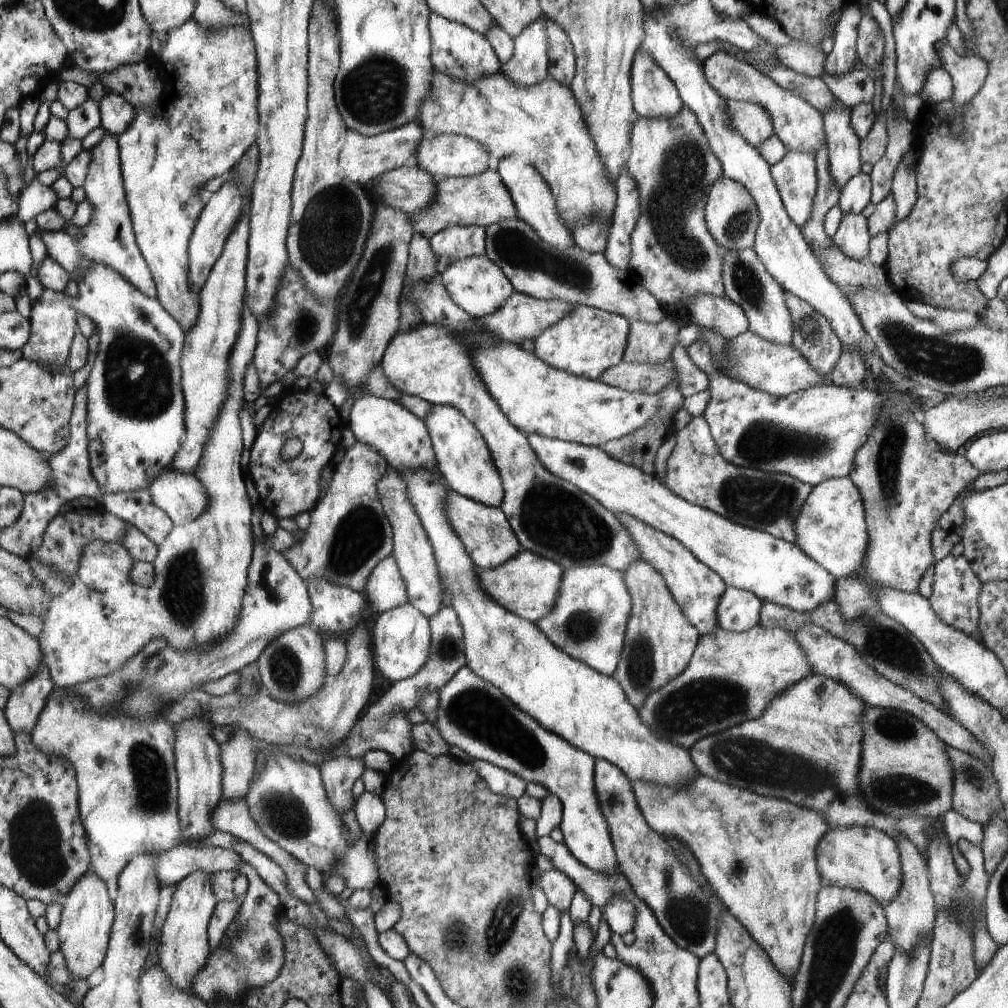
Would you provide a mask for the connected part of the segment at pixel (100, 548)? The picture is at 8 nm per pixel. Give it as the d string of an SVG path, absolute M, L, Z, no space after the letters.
M90 541L81 552L75 576L96 592L124 589L132 585L129 572L133 559L122 543Z

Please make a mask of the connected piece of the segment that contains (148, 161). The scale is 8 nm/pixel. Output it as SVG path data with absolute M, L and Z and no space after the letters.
M190 19L178 28L171 30L166 35L166 43L164 44L160 56L160 62L164 69L160 70L160 80L163 82L163 92L154 109L140 107L135 114L131 125L121 134L118 135L117 145L119 148L119 163L121 166L121 175L123 178L123 187L127 205L129 206L130 218L132 221L135 241L138 248L148 264L153 281L157 288L157 299L166 309L166 312L178 321L178 324L187 333L195 327L199 319L199 294L193 290L191 281L188 276L188 243L192 236L194 227L196 226L199 216L204 210L207 198L203 196L202 190L205 184L213 178L222 176L228 172L229 168L236 164L245 155L245 152L255 147L257 134L259 131L259 112L257 111L258 100L258 73L257 73L257 54L253 38L248 29L240 27L221 29L220 31L205 31L195 20Z

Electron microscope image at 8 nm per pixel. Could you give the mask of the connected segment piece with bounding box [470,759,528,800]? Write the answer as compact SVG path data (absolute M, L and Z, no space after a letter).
M480 759L473 760L470 764L488 783L492 792L514 800L525 794L528 783L520 775Z

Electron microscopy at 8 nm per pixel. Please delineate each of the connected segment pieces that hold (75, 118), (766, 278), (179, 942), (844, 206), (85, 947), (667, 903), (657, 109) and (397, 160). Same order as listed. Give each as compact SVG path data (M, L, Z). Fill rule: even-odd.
M89 96L84 104L69 111L65 121L69 137L82 141L92 130L101 126L99 104Z
M753 249L725 250L723 254L723 283L725 296L735 302L747 316L749 330L779 345L791 345L793 322L786 304L783 288L768 274L766 267Z
M208 870L196 871L177 884L170 910L161 926L157 964L167 974L168 980L186 993L192 992L193 978L205 967L211 950L207 926L217 902L209 874Z
M862 172L848 180L839 196L838 206L843 213L861 213L871 202L871 180Z
M88 872L72 885L67 895L60 898L61 919L56 931L59 934L59 950L64 955L73 981L87 979L104 962L115 917L108 889L109 885L96 873Z
M595 759L593 773L599 809L608 825L619 872L628 879L632 890L652 909L663 931L680 948L689 950L699 959L714 953L723 902L711 887L701 885L693 877L665 838L649 827L638 808L630 781L615 764Z
M640 47L633 58L630 80L636 116L675 117L682 108L674 81Z
M406 123L400 128L373 137L362 136L359 132L347 129L344 146L339 152L338 164L345 175L357 185L368 184L370 180L398 167L410 166L420 139L424 137L423 128L418 123Z

